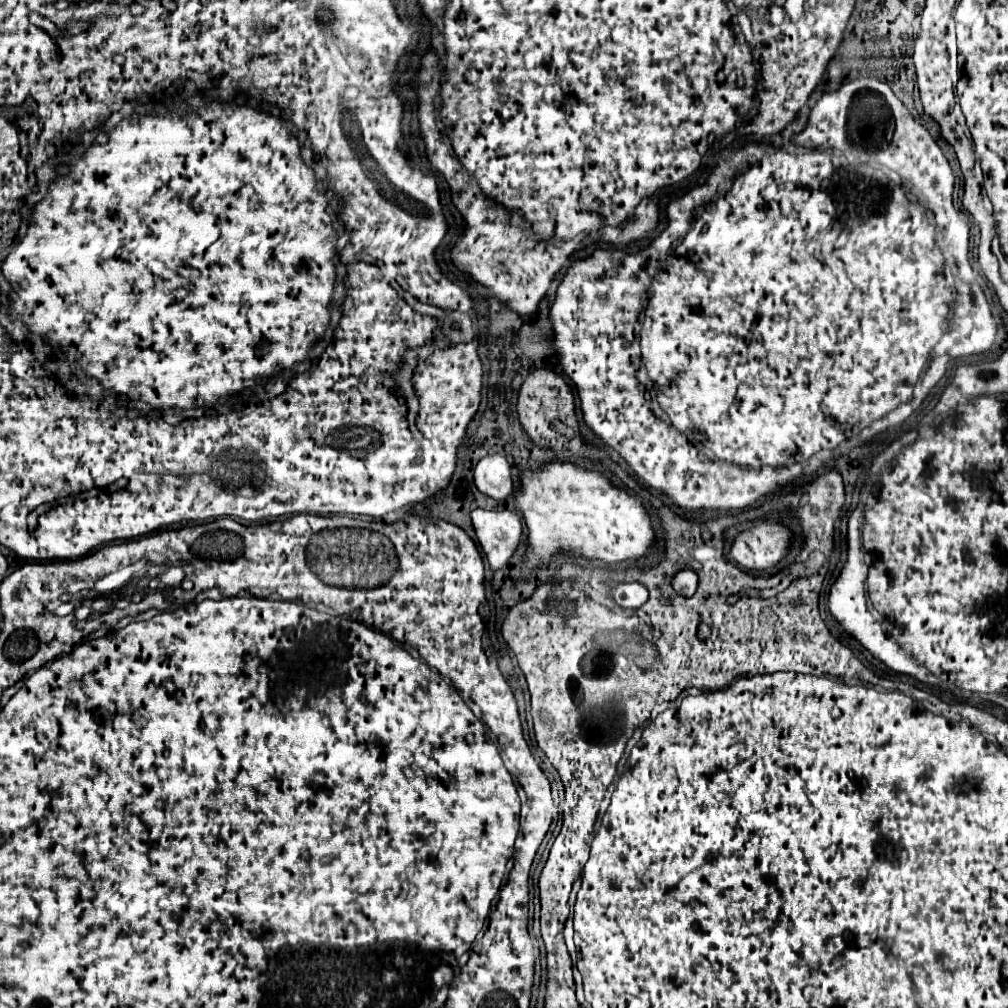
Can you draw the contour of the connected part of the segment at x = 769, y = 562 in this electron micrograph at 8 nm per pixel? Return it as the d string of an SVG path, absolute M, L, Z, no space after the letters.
M762 523L762 525L752 527L752 529L748 529L736 537L736 541L730 549L730 557L748 571L774 567L788 553L790 535L792 535L792 531L788 527L782 527L780 523Z

